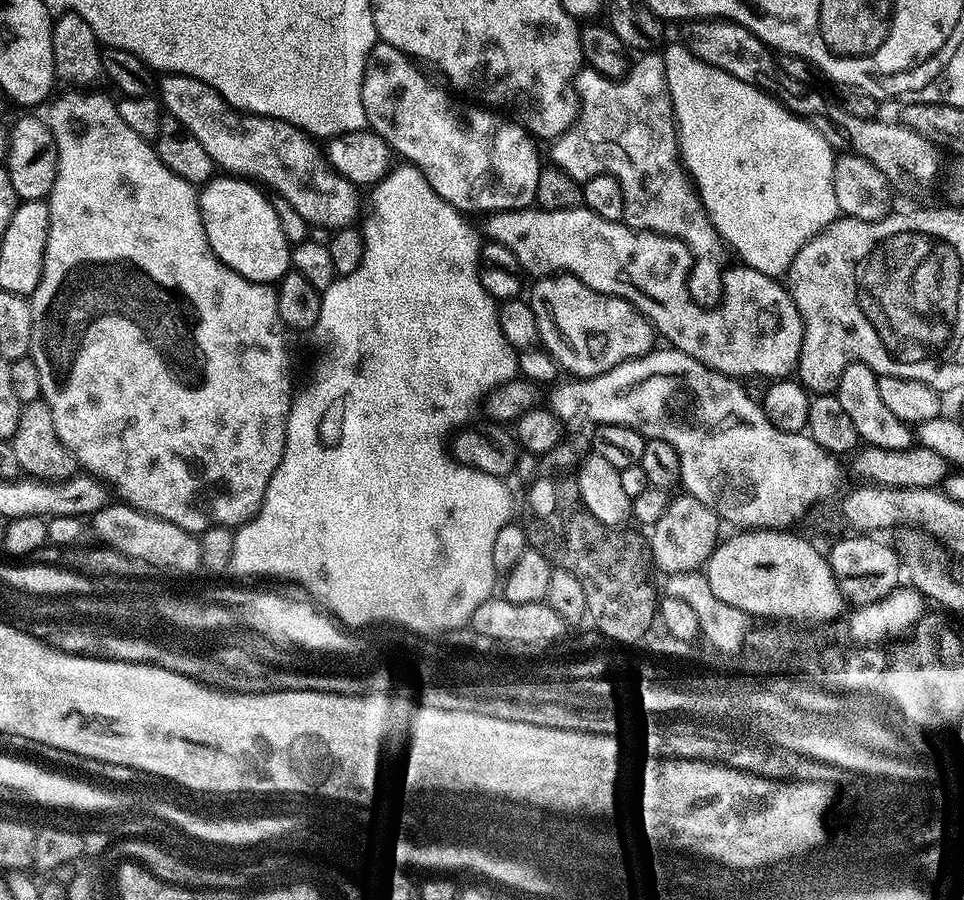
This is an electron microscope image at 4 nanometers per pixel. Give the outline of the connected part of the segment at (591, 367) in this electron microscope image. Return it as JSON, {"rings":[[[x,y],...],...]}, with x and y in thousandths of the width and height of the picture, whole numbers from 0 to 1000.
{"rings":[[[574,304],[555,312],[550,328],[550,337],[554,344],[554,353],[558,353],[560,368],[559,381],[573,394],[586,414],[598,420],[619,418],[631,413],[645,402],[668,396],[677,390],[676,373],[678,366],[671,353],[665,349],[654,336],[640,329],[630,329],[620,322],[612,322],[598,307],[588,304]]]}

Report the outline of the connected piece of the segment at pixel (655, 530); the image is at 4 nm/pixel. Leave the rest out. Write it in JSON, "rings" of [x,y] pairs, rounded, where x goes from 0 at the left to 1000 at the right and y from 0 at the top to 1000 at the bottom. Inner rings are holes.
{"rings":[[[704,550],[694,554],[687,576],[683,576],[674,589],[676,626],[684,634],[686,631],[689,638],[729,632],[749,596],[749,579],[742,567],[720,551]]]}

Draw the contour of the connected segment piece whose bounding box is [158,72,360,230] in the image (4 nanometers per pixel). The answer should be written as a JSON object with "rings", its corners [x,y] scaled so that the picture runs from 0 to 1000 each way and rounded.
{"rings":[[[184,80],[165,86],[164,110],[169,123],[185,134],[218,171],[221,183],[228,182],[233,192],[250,198],[275,200],[285,217],[297,220],[322,251],[348,256],[366,248],[373,231],[370,206],[355,198],[341,186],[337,172],[328,166],[329,157],[311,142],[278,129],[247,124],[230,110],[214,91]]]}

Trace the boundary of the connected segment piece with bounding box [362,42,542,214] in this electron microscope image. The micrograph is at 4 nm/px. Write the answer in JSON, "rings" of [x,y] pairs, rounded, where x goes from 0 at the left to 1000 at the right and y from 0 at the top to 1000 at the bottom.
{"rings":[[[391,47],[386,52],[376,91],[376,118],[380,122],[381,141],[394,150],[412,174],[419,173],[415,176],[428,187],[436,188],[449,211],[476,236],[509,238],[549,230],[556,220],[558,193],[562,186],[560,173],[556,170],[557,157],[530,131],[502,118],[484,120],[476,116],[468,107],[468,101],[460,102],[454,94],[447,93],[430,73],[428,63],[409,51]]]}

